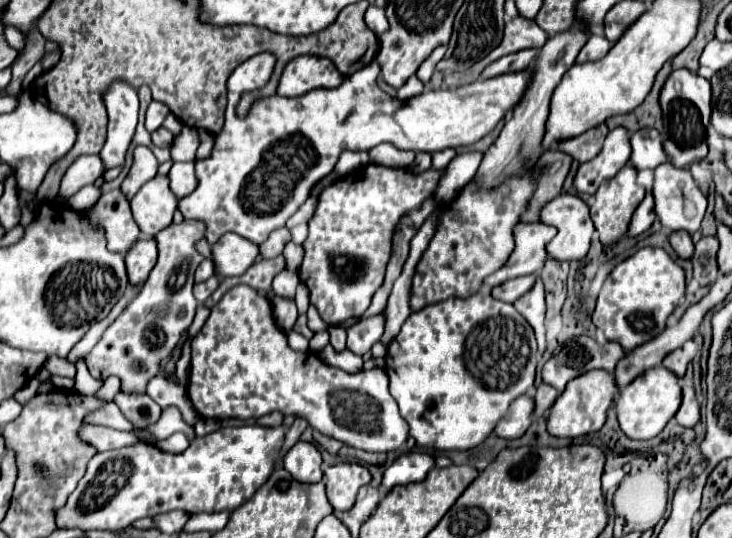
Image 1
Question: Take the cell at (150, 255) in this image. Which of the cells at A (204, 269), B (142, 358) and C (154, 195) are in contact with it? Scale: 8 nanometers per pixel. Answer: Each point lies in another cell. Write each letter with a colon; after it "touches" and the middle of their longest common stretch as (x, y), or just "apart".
A: apart
B: touches (155, 262)
C: touches (147, 237)

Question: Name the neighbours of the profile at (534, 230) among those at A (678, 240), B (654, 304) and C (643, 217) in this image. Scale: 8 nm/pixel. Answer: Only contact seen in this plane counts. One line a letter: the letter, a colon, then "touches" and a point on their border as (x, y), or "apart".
A: apart
B: apart
C: apart

